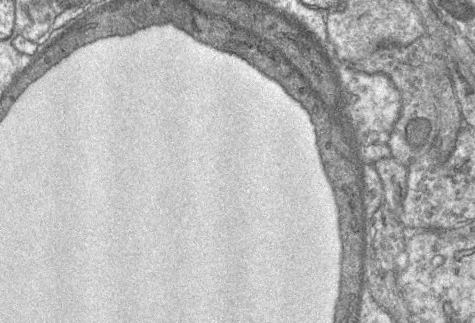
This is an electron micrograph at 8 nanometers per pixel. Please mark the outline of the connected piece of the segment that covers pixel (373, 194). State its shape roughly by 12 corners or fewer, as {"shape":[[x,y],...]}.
{"shape":[[364,164],[365,251],[373,244],[374,214],[384,204],[382,180]]}

